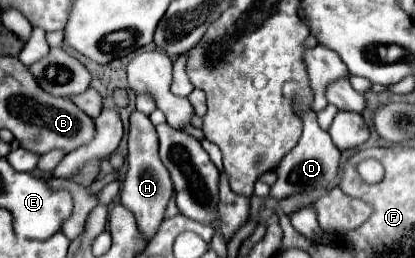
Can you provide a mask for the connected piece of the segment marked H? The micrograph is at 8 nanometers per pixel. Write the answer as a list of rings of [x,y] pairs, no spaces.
[[[133,111],[131,115],[131,127],[129,127],[129,169],[125,175],[125,181],[121,185],[121,203],[127,205],[135,213],[137,227],[143,235],[145,241],[151,241],[153,235],[157,233],[161,221],[165,219],[165,209],[167,203],[173,195],[173,183],[169,177],[167,167],[159,159],[159,141],[157,141],[157,131],[151,119],[139,111]]]

